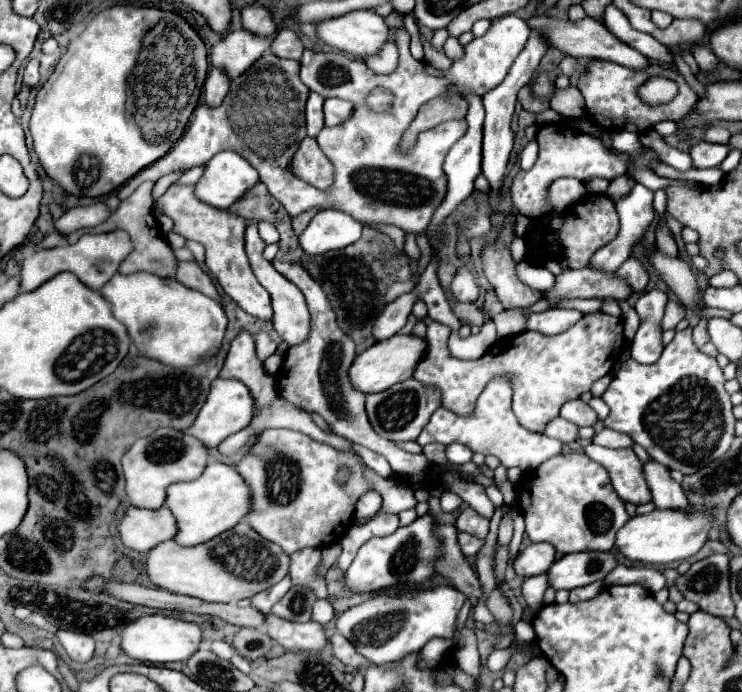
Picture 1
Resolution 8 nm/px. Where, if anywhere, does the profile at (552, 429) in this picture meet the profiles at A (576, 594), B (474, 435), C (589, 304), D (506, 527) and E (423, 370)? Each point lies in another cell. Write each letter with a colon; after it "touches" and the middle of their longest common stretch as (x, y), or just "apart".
A: apart
B: touches (555, 438)
C: apart
D: apart
E: touches (548, 422)

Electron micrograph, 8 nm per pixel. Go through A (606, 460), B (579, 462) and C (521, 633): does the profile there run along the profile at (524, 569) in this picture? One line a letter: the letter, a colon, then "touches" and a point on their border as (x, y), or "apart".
A: apart
B: touches (548, 543)
C: apart

